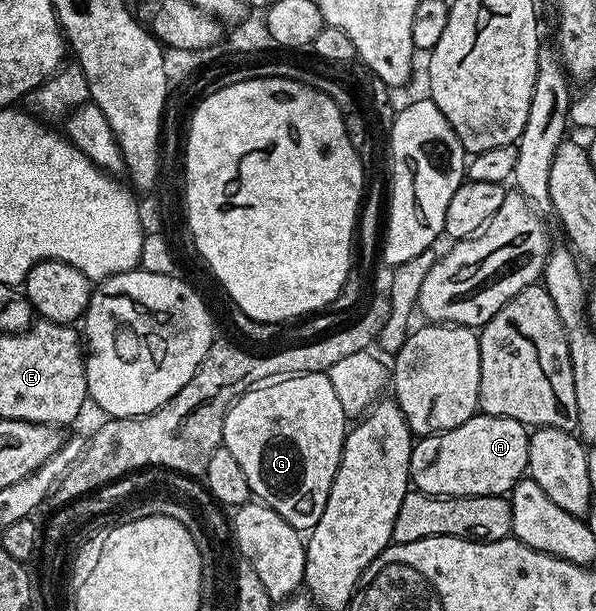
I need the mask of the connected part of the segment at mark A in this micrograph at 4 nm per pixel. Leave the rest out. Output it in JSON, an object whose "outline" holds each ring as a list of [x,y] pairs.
{"outline":[[[477,412],[465,424],[457,424],[457,428],[449,428],[440,434],[429,434],[420,437],[411,447],[411,477],[410,485],[420,494],[432,494],[438,498],[472,498],[473,496],[493,496],[494,494],[510,495],[511,489],[527,474],[527,461],[529,460],[529,430],[517,420],[509,420],[505,416],[489,416]]]}

